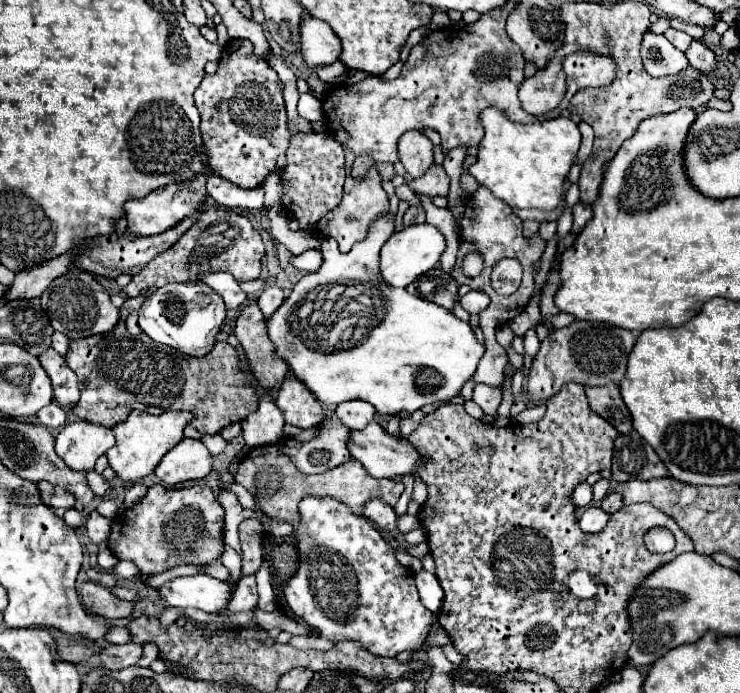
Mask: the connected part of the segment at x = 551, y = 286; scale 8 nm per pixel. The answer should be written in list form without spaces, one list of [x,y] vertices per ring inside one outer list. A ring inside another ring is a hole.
[[[557,268],[553,272],[553,276],[549,278],[549,284],[545,286],[545,292],[543,292],[543,298],[541,298],[541,322],[543,326],[553,332],[555,328],[551,326],[551,318],[555,318],[559,314],[559,308],[553,304],[553,294],[557,292],[559,288],[559,276],[557,276]]]

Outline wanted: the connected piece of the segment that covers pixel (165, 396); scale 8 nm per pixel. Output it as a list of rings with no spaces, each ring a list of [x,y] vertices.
[[[143,296],[127,298],[125,304],[119,308],[119,322],[115,324],[113,332],[101,334],[101,336],[89,336],[81,340],[73,340],[69,344],[69,352],[65,356],[69,368],[79,378],[79,390],[81,398],[73,412],[93,424],[101,426],[115,426],[127,418],[131,410],[141,410],[147,414],[163,414],[167,410],[189,410],[193,412],[193,426],[201,434],[217,434],[223,426],[245,420],[253,410],[257,410],[257,396],[255,390],[245,382],[243,374],[239,372],[239,358],[231,344],[227,342],[215,342],[209,356],[203,358],[181,358],[177,352],[171,352],[169,346],[153,342],[149,336],[131,336],[125,328],[125,318],[135,310],[141,308]]]

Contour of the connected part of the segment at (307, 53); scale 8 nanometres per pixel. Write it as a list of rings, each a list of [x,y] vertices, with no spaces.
[[[307,18],[301,24],[301,54],[309,68],[333,64],[341,56],[341,42],[337,34],[317,18]]]

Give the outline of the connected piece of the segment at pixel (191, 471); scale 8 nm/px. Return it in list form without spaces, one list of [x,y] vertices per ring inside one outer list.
[[[183,438],[173,450],[169,450],[159,462],[155,474],[165,484],[173,486],[185,480],[199,480],[211,472],[213,456],[201,440]]]

